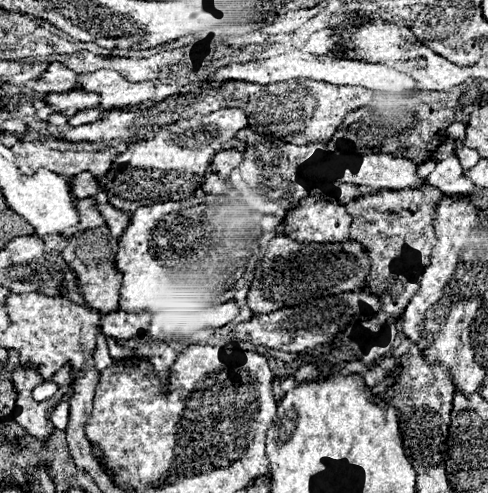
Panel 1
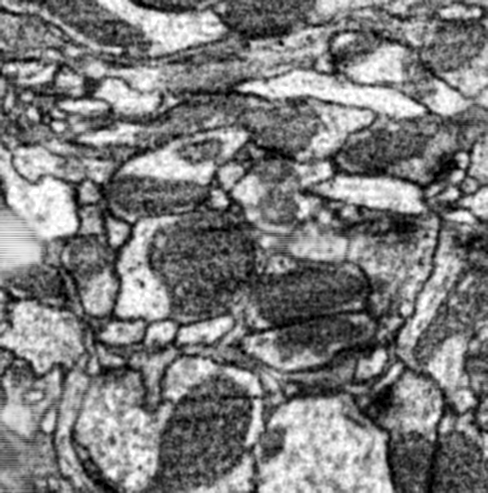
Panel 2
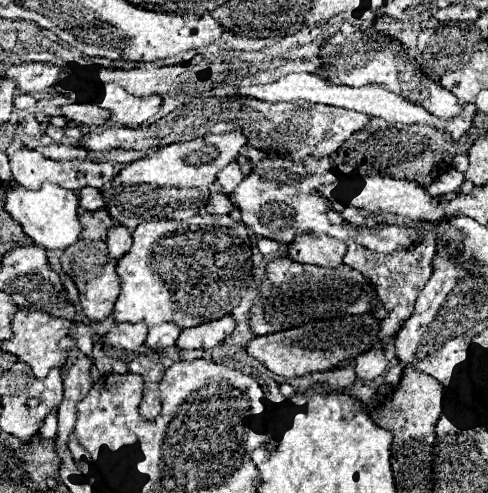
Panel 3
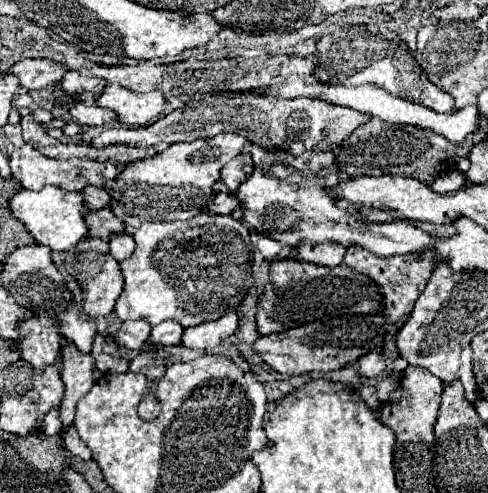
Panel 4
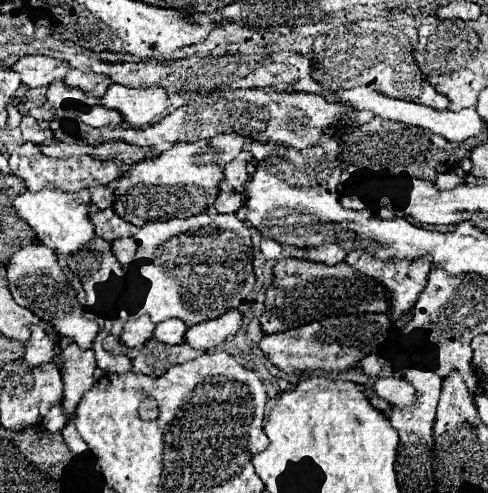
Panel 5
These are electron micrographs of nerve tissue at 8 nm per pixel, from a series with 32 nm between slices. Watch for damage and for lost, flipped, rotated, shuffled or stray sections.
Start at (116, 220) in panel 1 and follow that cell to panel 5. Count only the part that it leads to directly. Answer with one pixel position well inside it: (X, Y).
(125, 248)

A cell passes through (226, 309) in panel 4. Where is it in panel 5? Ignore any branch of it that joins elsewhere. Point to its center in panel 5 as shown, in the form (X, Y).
(196, 269)

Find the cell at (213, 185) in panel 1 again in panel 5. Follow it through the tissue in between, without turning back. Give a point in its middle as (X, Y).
(227, 203)

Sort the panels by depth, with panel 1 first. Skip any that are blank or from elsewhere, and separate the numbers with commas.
1, 2, 3, 4, 5

